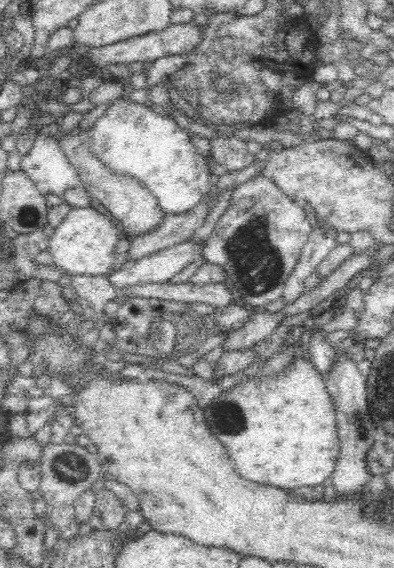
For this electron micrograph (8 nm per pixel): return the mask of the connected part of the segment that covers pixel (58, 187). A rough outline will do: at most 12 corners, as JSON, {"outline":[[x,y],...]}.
{"outline":[[35,133],[21,171],[45,197],[63,197],[81,175],[57,135]]}

